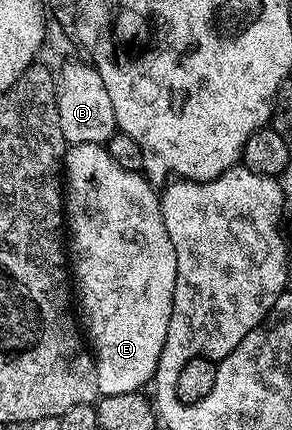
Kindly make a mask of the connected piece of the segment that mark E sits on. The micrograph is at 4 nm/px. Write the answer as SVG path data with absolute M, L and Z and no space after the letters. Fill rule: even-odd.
M73 144L64 155L64 214L64 222L68 227L68 270L72 275L72 290L76 295L77 309L79 306L86 317L84 330L94 355L94 381L98 384L99 395L139 393L151 385L151 378L156 372L161 348L164 347L164 336L168 336L168 320L172 316L172 300L176 288L176 252L172 248L172 240L168 240L168 228L164 228L159 191L139 171L120 168L120 164L116 164L116 160L108 156L105 145Z

